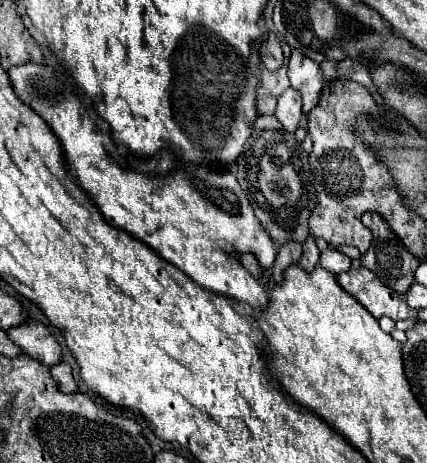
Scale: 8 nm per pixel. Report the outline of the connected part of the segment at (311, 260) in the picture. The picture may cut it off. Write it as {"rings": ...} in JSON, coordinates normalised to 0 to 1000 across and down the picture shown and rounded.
{"rings":[[[724,510],[719,518],[714,518],[714,527],[710,527],[710,553],[705,553],[705,562],[700,562],[700,570],[710,570],[710,579],[719,583],[728,583],[728,575],[738,575],[747,566],[747,536],[742,536],[742,527],[738,527],[738,514],[733,510]]]}

